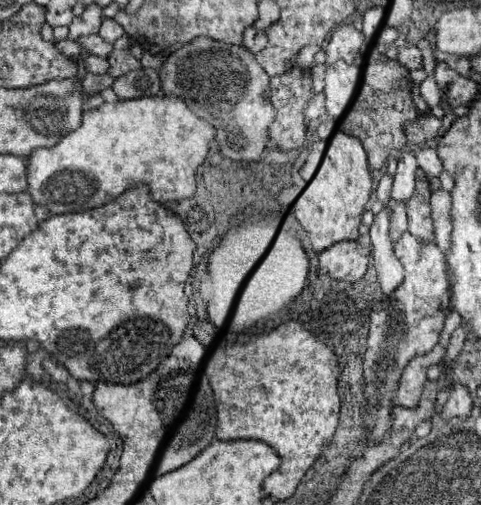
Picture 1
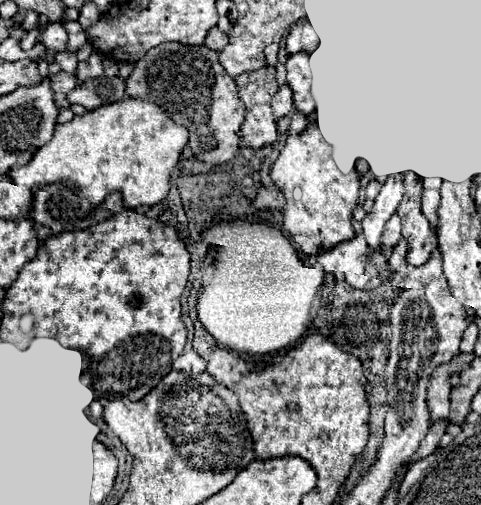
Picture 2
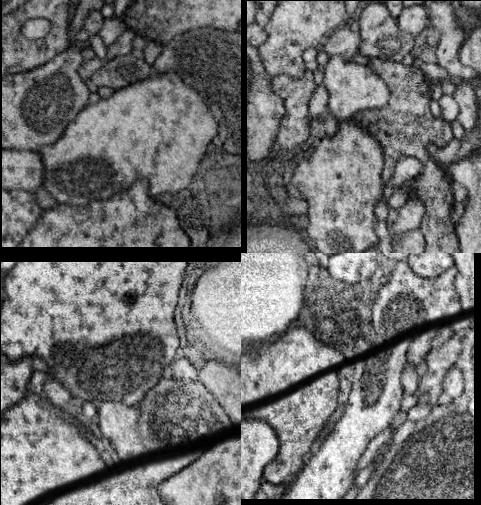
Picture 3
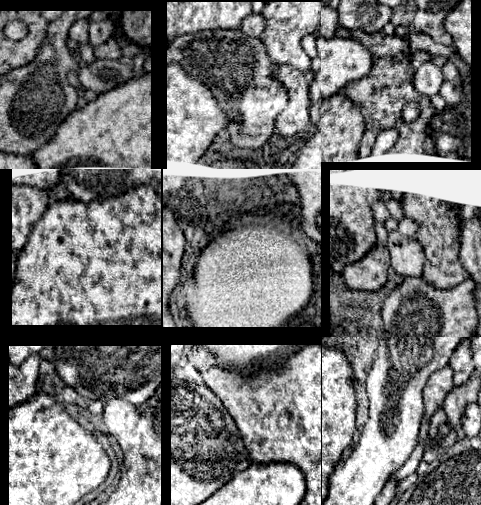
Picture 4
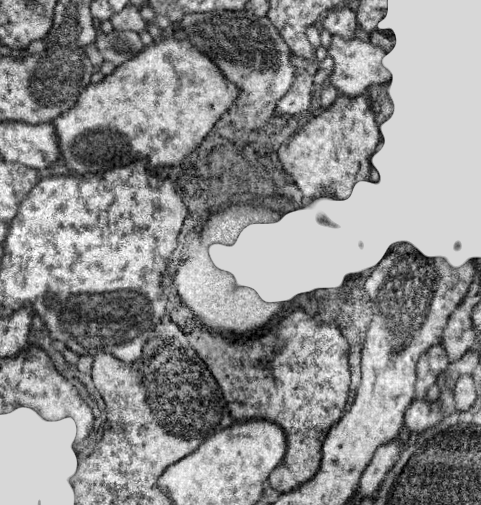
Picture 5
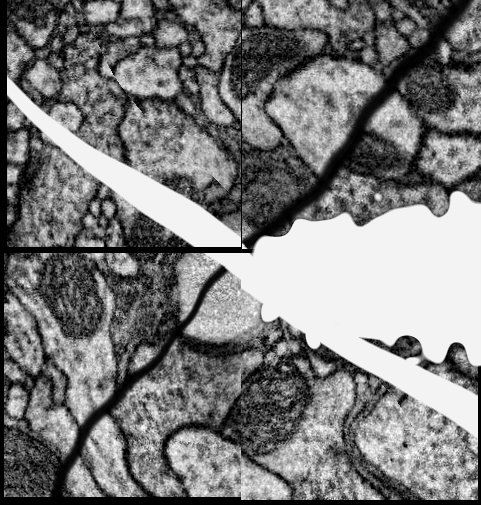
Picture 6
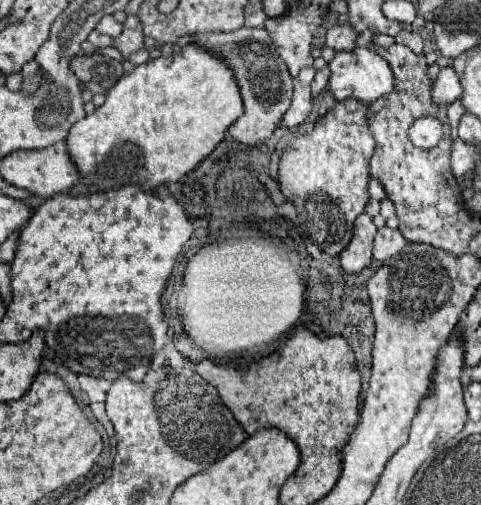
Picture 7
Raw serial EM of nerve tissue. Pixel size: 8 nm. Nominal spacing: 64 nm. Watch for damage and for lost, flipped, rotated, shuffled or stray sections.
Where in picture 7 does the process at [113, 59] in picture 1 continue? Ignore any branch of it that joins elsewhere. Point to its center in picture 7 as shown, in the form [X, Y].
[131, 41]

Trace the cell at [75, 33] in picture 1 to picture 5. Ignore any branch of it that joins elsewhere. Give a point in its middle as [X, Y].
[100, 10]

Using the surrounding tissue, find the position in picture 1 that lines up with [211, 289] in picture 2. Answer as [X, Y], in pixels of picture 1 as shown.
[215, 279]

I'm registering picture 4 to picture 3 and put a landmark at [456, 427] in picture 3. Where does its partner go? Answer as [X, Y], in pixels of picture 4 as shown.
[470, 463]

